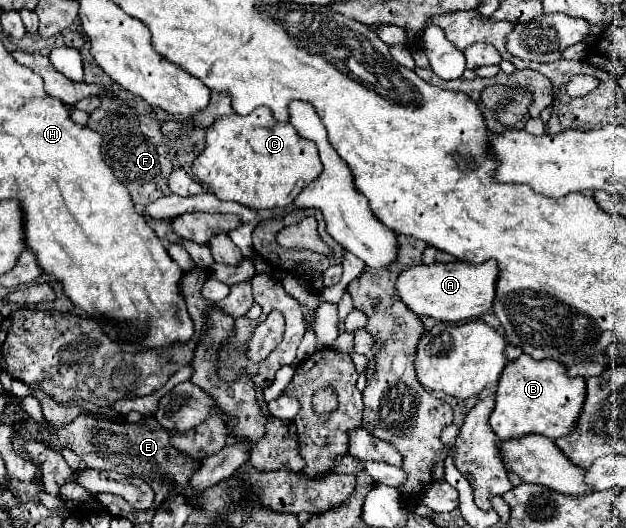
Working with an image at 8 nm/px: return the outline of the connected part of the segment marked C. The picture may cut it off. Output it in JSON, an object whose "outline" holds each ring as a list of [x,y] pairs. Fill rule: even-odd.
{"outline":[[[267,107],[247,117],[235,113],[215,119],[205,131],[205,147],[193,159],[191,173],[221,201],[235,201],[249,209],[273,209],[293,199],[321,175],[323,165],[313,141],[303,139],[291,123],[277,123]]]}

